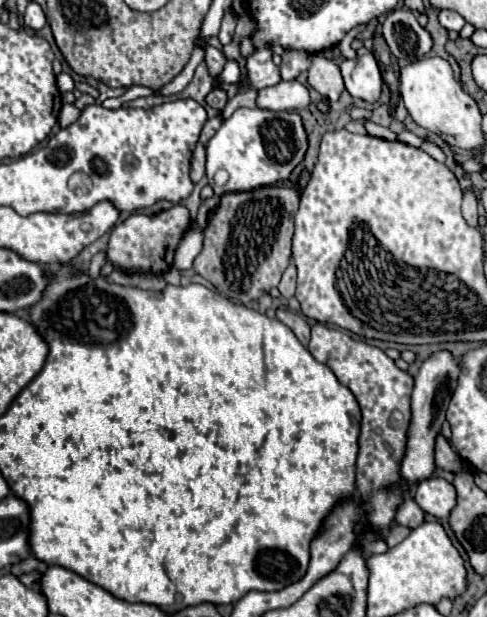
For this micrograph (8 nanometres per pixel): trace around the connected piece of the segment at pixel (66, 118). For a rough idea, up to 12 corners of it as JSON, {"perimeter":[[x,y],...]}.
{"perimeter":[[63,104],[59,126],[67,128],[81,116],[75,104]]}

